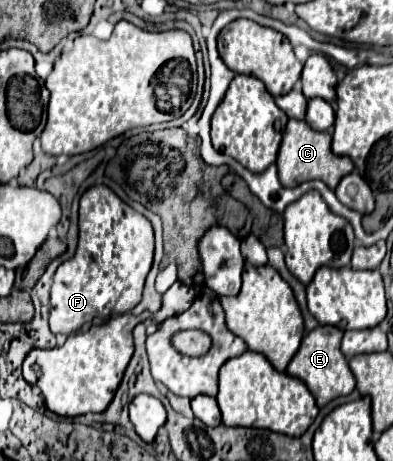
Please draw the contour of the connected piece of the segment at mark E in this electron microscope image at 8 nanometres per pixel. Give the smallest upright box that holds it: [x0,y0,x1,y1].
[286,325,356,407]

